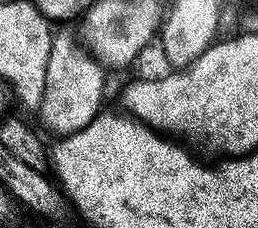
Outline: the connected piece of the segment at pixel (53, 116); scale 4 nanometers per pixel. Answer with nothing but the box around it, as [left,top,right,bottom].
[37,27,106,137]

